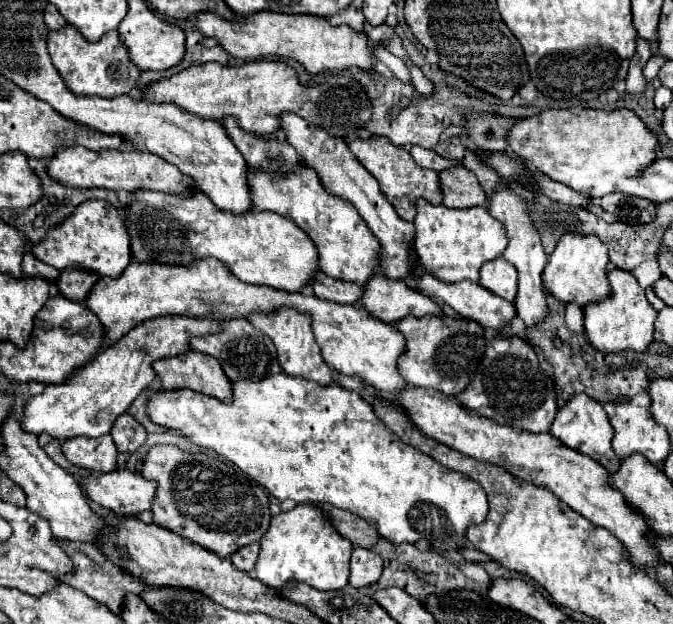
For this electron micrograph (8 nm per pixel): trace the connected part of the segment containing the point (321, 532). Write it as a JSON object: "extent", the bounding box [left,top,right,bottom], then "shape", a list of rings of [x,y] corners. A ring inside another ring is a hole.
{"extent":[255,504,353,590],"shape":[[[299,504],[289,510],[289,512],[279,512],[277,516],[271,518],[267,532],[261,536],[261,552],[259,552],[259,560],[255,566],[255,574],[257,580],[261,580],[263,584],[271,586],[271,588],[283,588],[289,580],[297,580],[297,582],[305,582],[317,590],[337,590],[343,588],[349,580],[349,558],[353,552],[353,544],[343,538],[333,524],[329,524],[329,516],[323,514],[323,510],[319,506],[313,504]]]}

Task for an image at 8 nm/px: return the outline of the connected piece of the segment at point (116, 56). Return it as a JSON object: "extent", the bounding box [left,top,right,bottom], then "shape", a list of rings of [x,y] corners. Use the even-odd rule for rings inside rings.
{"extent":[47,24,141,98],"shape":[[[65,24],[61,30],[49,30],[47,52],[51,56],[53,66],[59,70],[61,78],[65,80],[65,84],[69,84],[69,88],[73,88],[73,92],[77,94],[89,94],[89,96],[97,94],[105,98],[123,96],[135,88],[135,82],[141,74],[137,66],[129,60],[125,46],[119,42],[117,30],[107,32],[97,42],[89,42],[71,24]]]}

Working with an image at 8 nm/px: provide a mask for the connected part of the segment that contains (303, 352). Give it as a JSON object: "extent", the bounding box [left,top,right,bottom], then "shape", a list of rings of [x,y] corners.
{"extent":[247,306,333,384],"shape":[[[283,306],[283,308],[277,308],[273,312],[267,312],[267,314],[251,312],[247,316],[247,320],[273,340],[273,344],[277,348],[277,354],[279,354],[279,364],[281,364],[285,374],[297,376],[297,378],[307,378],[307,380],[313,380],[313,382],[319,382],[319,384],[329,384],[333,380],[333,370],[323,360],[321,350],[315,342],[309,314],[305,314],[297,308]]]}

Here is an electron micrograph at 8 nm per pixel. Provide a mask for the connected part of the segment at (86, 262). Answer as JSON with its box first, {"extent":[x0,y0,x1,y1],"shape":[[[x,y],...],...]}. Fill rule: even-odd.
{"extent":[31,200,131,278],"shape":[[[89,200],[83,202],[67,216],[61,224],[49,228],[45,238],[39,244],[31,246],[31,252],[45,264],[63,270],[67,266],[79,266],[83,270],[91,270],[99,276],[117,278],[131,262],[129,258],[129,236],[125,232],[125,224],[115,206],[107,200]]]}

